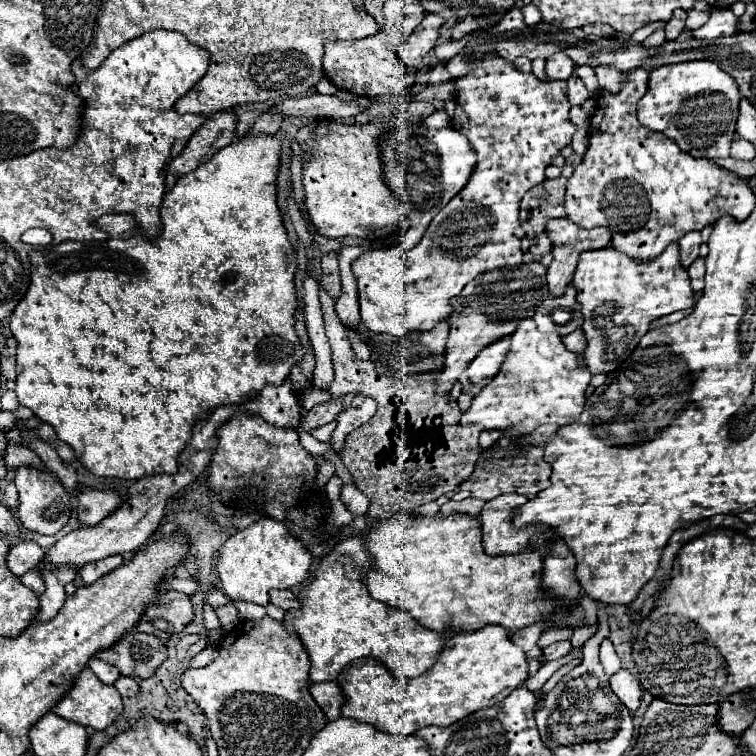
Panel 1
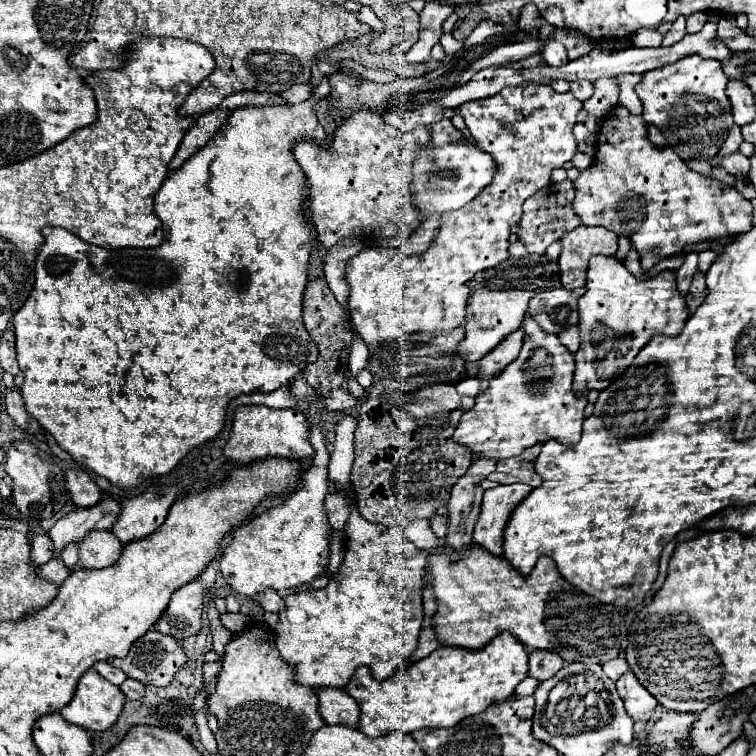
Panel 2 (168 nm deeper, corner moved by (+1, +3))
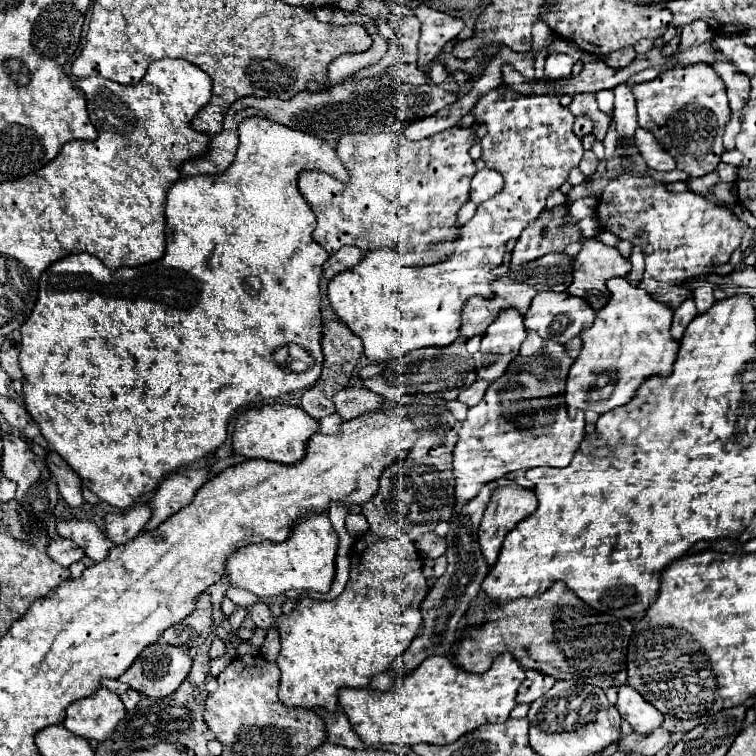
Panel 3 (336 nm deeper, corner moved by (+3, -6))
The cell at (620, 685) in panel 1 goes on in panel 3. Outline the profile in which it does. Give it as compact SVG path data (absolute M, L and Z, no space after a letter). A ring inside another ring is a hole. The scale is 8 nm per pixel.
M627 684L619 686L619 698L617 698L615 708L619 710L621 718L627 720L637 734L653 732L655 728L661 726L661 722L665 718L655 706L651 706L647 700L643 700L643 696L635 688L631 688Z

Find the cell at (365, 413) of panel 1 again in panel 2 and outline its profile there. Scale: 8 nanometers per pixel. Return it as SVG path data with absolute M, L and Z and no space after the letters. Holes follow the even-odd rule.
M355 507L351 511L351 517L345 525L345 535L349 537L347 541L347 551L345 551L345 559L343 559L343 565L341 565L341 571L329 581L327 587L323 589L309 589L309 591L301 591L301 593L293 593L293 595L285 595L285 611L279 613L279 625L275 629L275 643L277 643L277 649L281 653L281 659L291 665L295 669L295 677L293 681L299 683L299 685L309 685L313 689L317 687L337 687L337 689L345 689L353 671L359 667L359 665L367 665L373 673L373 677L377 681L381 679L389 679L393 673L401 671L403 665L407 663L407 659L411 657L411 653L415 651L417 647L417 639L419 639L419 633L421 633L421 627L423 627L423 607L422 607L422 590L424 587L423 577L425 571L425 565L427 565L427 551L421 551L417 549L409 537L401 537L401 539L395 539L385 525L375 525L375 523L369 523L365 521L361 515L357 515Z

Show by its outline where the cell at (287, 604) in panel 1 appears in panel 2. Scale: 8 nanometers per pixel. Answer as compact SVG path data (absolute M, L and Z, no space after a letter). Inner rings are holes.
M267 589L263 593L253 595L251 601L255 601L263 611L271 611L271 613L281 613L281 609L285 609L285 603L283 603L281 595L273 589Z

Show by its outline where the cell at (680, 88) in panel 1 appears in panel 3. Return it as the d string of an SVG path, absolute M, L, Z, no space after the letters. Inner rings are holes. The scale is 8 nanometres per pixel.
M689 64L665 70L651 82L637 84L633 88L637 100L639 126L649 130L661 146L675 158L677 168L703 176L717 168L723 154L723 132L731 110L727 104L727 92L719 74L709 64Z

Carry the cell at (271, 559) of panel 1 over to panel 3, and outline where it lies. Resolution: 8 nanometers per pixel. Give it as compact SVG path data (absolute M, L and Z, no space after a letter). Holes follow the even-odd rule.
M303 512L291 528L291 534L285 542L273 544L269 540L261 544L249 544L237 550L225 564L227 578L231 586L243 588L267 600L271 596L281 596L287 590L315 590L329 592L335 578L335 552L337 552L337 534L325 512Z

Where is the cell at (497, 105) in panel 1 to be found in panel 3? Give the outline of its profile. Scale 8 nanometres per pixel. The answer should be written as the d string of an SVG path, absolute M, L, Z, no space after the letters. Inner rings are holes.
M492 90L488 94L480 97L472 109L476 123L483 124L487 128L487 134L481 138L481 160L485 162L487 168L493 168L503 174L505 186L499 194L489 198L487 202L477 206L475 216L461 226L459 238L453 242L453 254L451 258L445 258L437 264L429 266L407 266L403 257L381 248L381 250L371 250L365 254L365 258L353 266L351 270L339 272L331 282L329 282L329 300L343 322L351 328L353 334L357 334L363 340L365 346L365 356L369 360L389 360L389 358L401 358L411 350L417 348L427 348L427 346L447 346L459 336L459 326L461 326L461 308L469 296L475 294L489 294L489 282L495 280L491 276L491 270L501 264L503 254L505 254L505 244L509 238L519 238L521 230L535 220L541 210L545 208L547 196L559 188L567 176L569 170L579 166L583 158L583 144L573 132L573 122L575 116L571 114L569 108L559 104L557 96L535 96L520 95L508 90L505 94L499 94L497 90Z

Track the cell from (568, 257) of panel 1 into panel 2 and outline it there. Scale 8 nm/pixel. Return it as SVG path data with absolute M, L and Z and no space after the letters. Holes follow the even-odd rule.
M585 227L569 231L563 239L559 257L561 283L565 289L579 289L587 281L587 267L593 255L611 257L617 253L617 235L605 227Z

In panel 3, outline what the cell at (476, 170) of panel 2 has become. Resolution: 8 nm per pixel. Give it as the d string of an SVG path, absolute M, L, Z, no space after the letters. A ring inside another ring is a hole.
M483 168L473 176L471 186L471 202L481 204L487 198L495 196L503 188L503 176L491 168Z

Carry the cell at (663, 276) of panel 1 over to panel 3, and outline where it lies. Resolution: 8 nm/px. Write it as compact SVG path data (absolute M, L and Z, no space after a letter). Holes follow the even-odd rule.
M623 278L607 280L607 290L611 292L611 300L595 312L593 324L579 334L583 346L569 370L565 390L569 414L575 414L575 410L595 410L603 414L627 404L645 378L653 374L671 374L677 358L679 342L671 340L669 332L673 318L671 306L655 300ZM591 374L595 374L593 382ZM601 374L607 374L605 384Z

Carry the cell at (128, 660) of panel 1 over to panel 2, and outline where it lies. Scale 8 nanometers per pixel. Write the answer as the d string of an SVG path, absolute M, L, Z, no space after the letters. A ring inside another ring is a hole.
M149 631L131 645L127 657L113 659L109 663L125 671L127 677L145 685L167 687L185 661L187 657L173 637L159 631Z

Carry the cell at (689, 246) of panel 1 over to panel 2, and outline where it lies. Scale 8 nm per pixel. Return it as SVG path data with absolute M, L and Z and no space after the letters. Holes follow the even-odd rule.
M689 253L689 255L685 255L683 267L677 271L677 287L679 287L681 295L689 293L689 285L691 285L695 271L697 271L697 253Z

